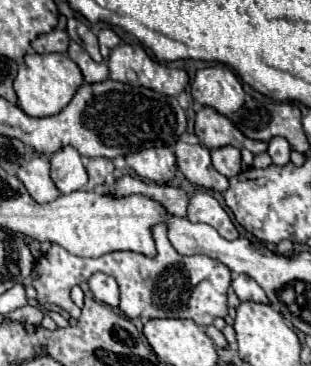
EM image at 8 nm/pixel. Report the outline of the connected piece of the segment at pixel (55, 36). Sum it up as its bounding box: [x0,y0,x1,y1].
[32,28,70,54]

